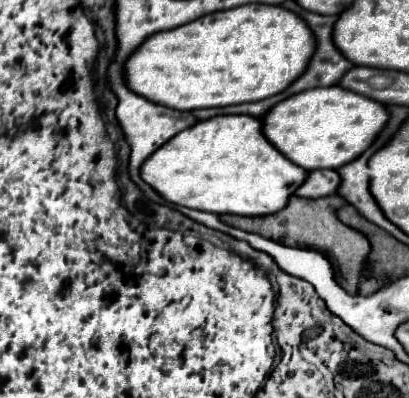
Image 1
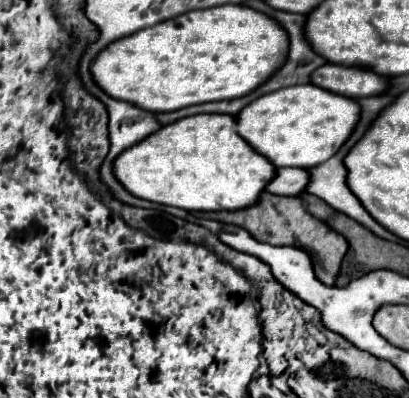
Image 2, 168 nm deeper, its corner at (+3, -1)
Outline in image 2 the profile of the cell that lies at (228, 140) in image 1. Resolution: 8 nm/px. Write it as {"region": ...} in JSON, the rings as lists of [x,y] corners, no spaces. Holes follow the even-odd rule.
{"region":[[[192,115],[164,125],[152,137],[124,149],[114,159],[112,171],[134,197],[186,211],[230,211],[254,205],[276,167],[236,133],[232,115]]]}

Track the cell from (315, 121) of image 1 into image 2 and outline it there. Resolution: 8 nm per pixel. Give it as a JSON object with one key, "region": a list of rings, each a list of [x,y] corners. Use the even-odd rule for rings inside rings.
{"region":[[[306,83],[258,97],[236,115],[236,129],[238,135],[242,135],[244,141],[248,141],[250,147],[274,167],[308,169],[330,159],[342,147],[358,117],[360,107],[354,99],[338,97],[336,93],[326,93],[324,89]]]}

